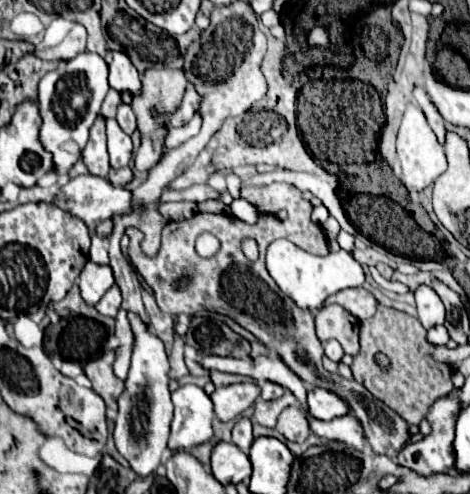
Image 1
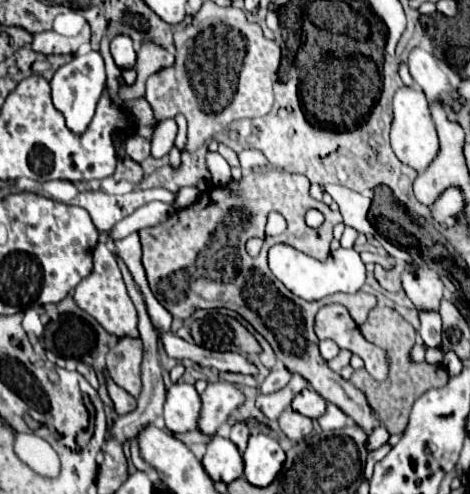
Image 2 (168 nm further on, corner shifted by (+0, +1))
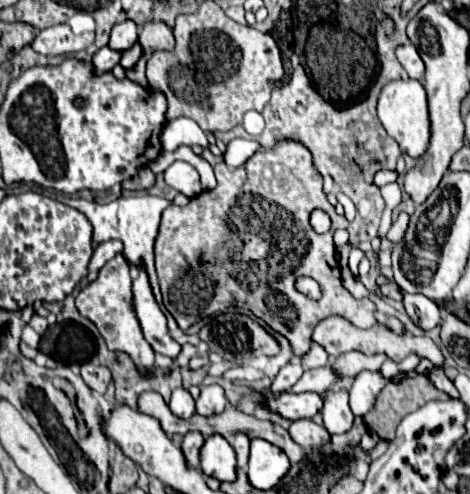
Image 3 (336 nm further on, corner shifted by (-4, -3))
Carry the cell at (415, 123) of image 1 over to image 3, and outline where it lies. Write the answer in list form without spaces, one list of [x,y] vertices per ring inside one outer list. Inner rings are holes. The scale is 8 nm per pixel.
[[[397,78],[385,84],[385,88],[379,94],[377,114],[387,134],[399,142],[405,154],[409,154],[411,158],[419,158],[425,154],[429,146],[429,138],[431,138],[431,122],[429,122],[429,112],[427,112],[427,96],[419,80]]]

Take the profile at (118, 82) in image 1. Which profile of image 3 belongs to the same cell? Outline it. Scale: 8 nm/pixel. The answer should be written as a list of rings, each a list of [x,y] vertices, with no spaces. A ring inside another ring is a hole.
[[[123,20],[113,26],[111,38],[109,38],[109,48],[113,50],[129,50],[137,42],[137,24],[133,20]]]

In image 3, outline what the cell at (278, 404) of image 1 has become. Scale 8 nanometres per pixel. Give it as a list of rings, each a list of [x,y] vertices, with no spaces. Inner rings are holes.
[[[327,364],[323,368],[315,368],[315,370],[305,370],[303,376],[299,378],[299,382],[289,390],[289,392],[317,392],[323,394],[333,382],[337,380],[337,372],[333,368],[333,364]]]

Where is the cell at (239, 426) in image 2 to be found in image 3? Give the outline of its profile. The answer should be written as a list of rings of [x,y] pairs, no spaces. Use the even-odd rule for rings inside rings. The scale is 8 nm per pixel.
[[[237,434],[233,440],[231,440],[231,446],[237,454],[237,468],[241,470],[247,470],[247,458],[249,458],[249,438],[243,436],[243,434]]]

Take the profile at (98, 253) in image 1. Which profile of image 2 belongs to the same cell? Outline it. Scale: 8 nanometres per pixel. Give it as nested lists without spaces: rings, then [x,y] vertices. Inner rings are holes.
[[[99,242],[93,254],[93,270],[89,276],[85,276],[77,288],[75,288],[75,302],[81,310],[89,312],[107,332],[115,334],[115,336],[137,336],[137,312],[135,306],[127,294],[123,276],[117,268],[117,260],[115,254],[103,244]]]

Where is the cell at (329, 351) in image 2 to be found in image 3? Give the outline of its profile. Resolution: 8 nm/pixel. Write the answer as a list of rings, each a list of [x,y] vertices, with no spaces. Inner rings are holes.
[[[311,344],[309,352],[305,352],[305,356],[301,356],[299,360],[301,360],[301,364],[305,368],[321,368],[321,366],[325,366],[329,362],[329,356],[319,344]]]

